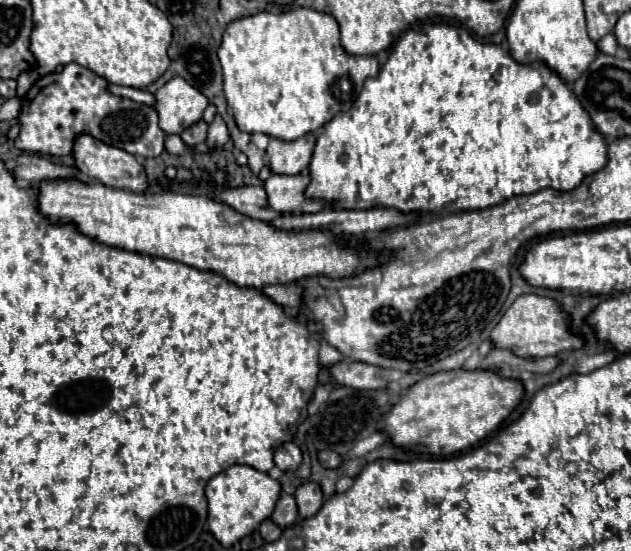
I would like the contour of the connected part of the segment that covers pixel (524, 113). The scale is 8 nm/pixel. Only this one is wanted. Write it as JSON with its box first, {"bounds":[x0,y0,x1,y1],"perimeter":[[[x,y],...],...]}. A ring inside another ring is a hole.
{"bounds":[305,23,607,213],"perimeter":[[[421,23],[417,25],[417,31],[409,29],[405,31],[399,41],[393,45],[387,63],[381,67],[377,77],[369,77],[363,85],[363,91],[351,105],[347,113],[337,113],[329,123],[321,127],[321,133],[317,133],[317,145],[313,151],[313,159],[309,163],[311,171],[311,183],[305,191],[311,199],[325,199],[333,201],[333,207],[341,209],[373,209],[373,207],[395,207],[399,211],[411,213],[455,213],[455,211],[473,211],[473,209],[485,209],[491,205],[497,205],[509,197],[515,195],[529,195],[543,187],[551,187],[557,191],[571,191],[575,189],[583,177],[597,173],[607,163],[607,143],[605,135],[599,133],[573,93],[573,89],[555,73],[551,67],[547,67],[543,61],[533,63],[519,63],[511,57],[507,49],[495,43],[481,43],[469,35],[463,27],[447,25],[447,23]]]}

